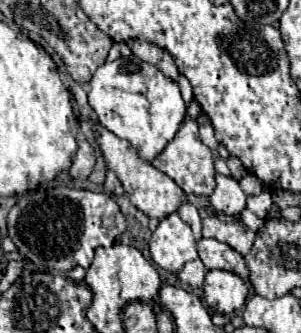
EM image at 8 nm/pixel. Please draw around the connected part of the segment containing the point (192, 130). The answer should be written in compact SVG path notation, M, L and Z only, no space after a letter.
M192 101L190 105L190 115L192 119L182 123L182 127L178 129L176 137L166 145L166 149L152 161L152 165L166 173L186 195L204 195L204 197L210 197L214 187L216 187L216 181L214 181L214 175L216 175L216 169L214 169L214 157L212 157L212 151L200 141L198 137L198 125L196 125L196 115L200 113L196 101Z

